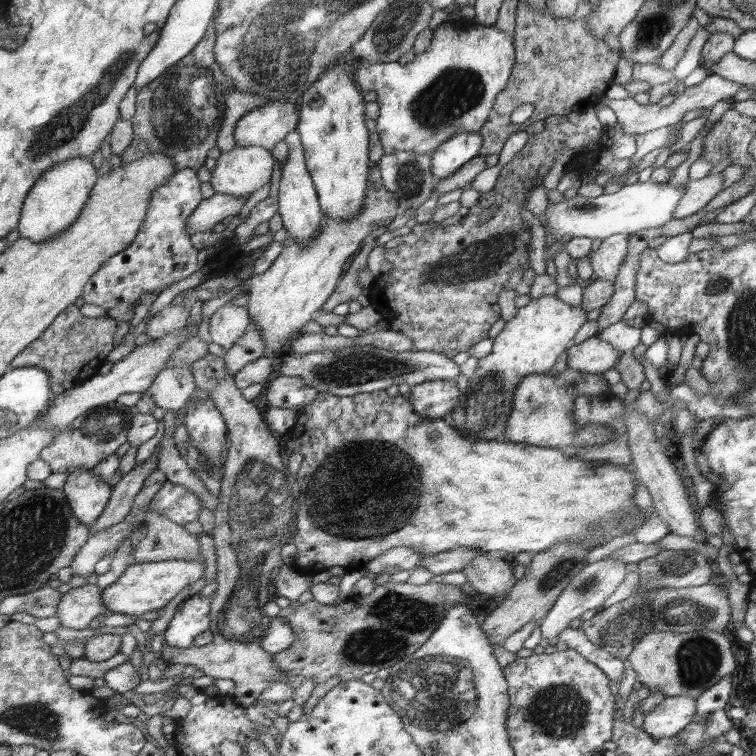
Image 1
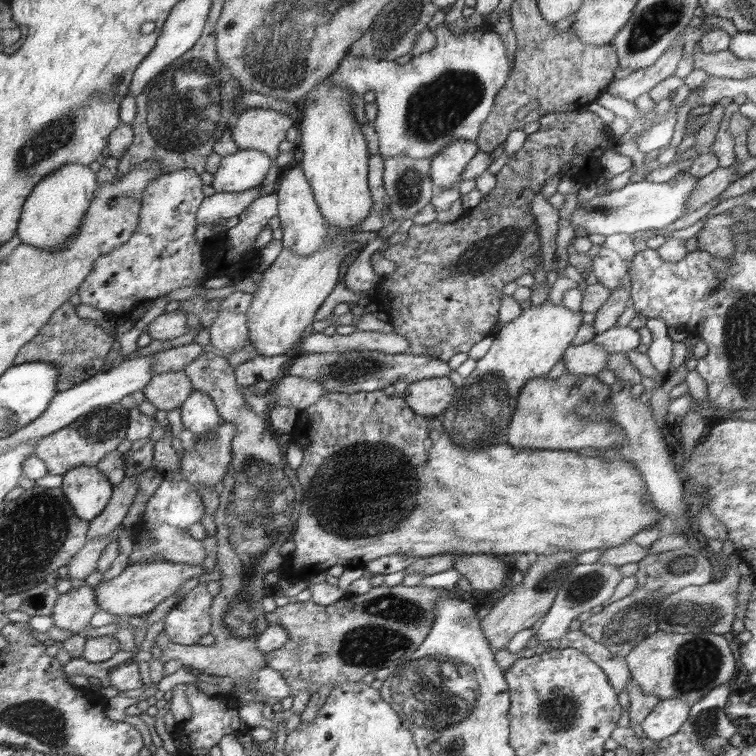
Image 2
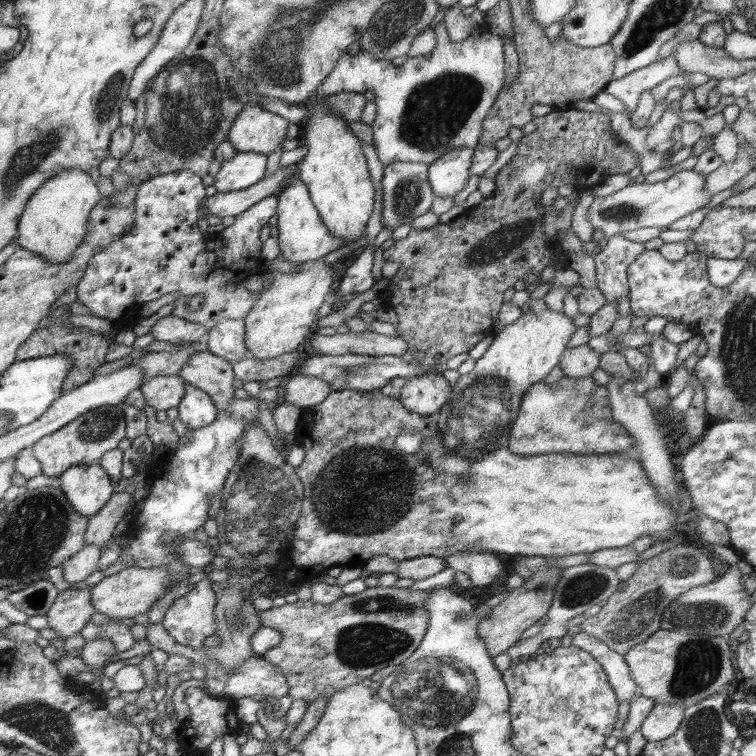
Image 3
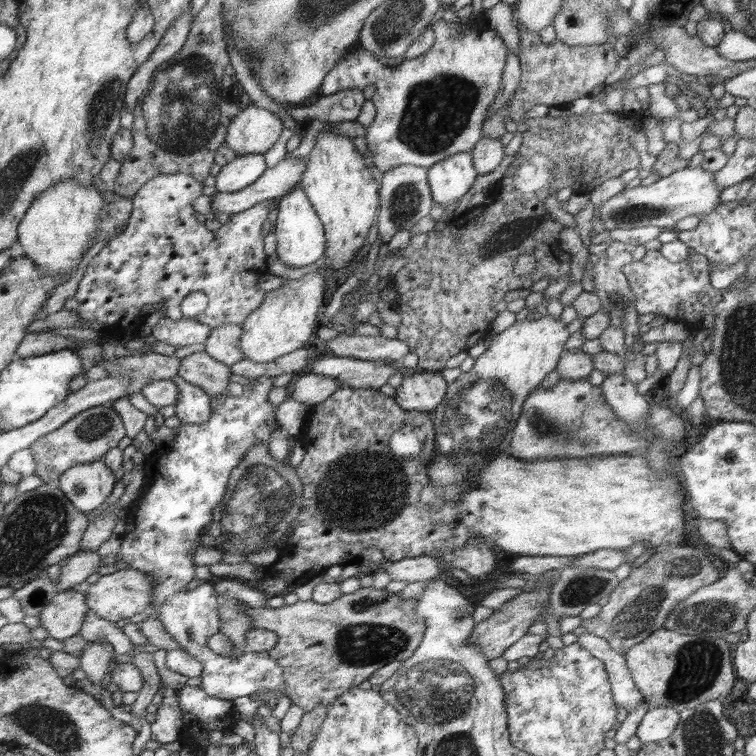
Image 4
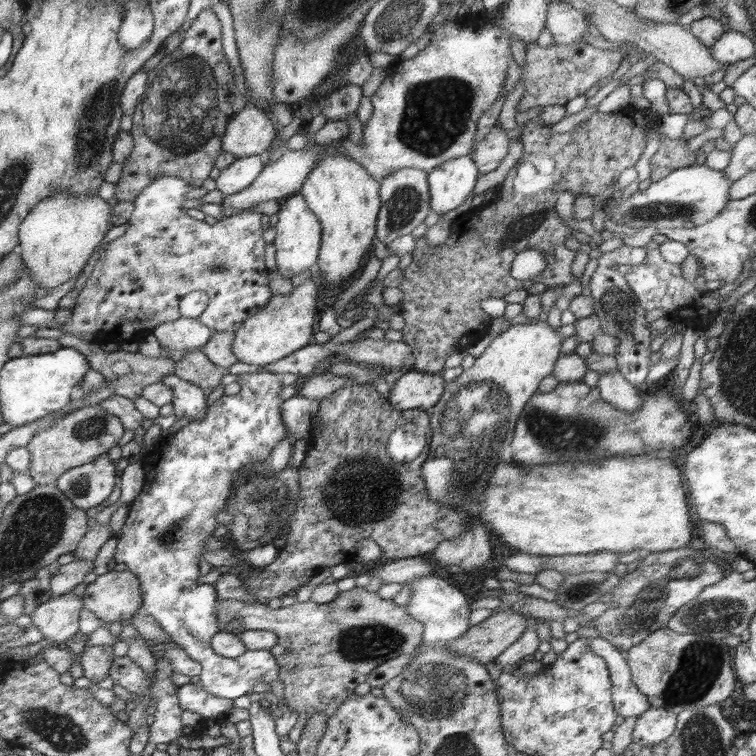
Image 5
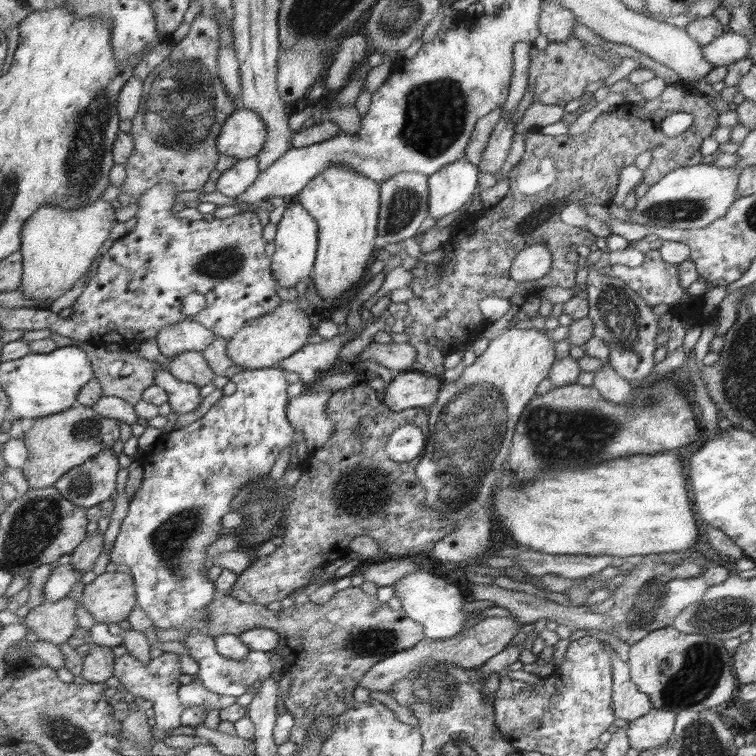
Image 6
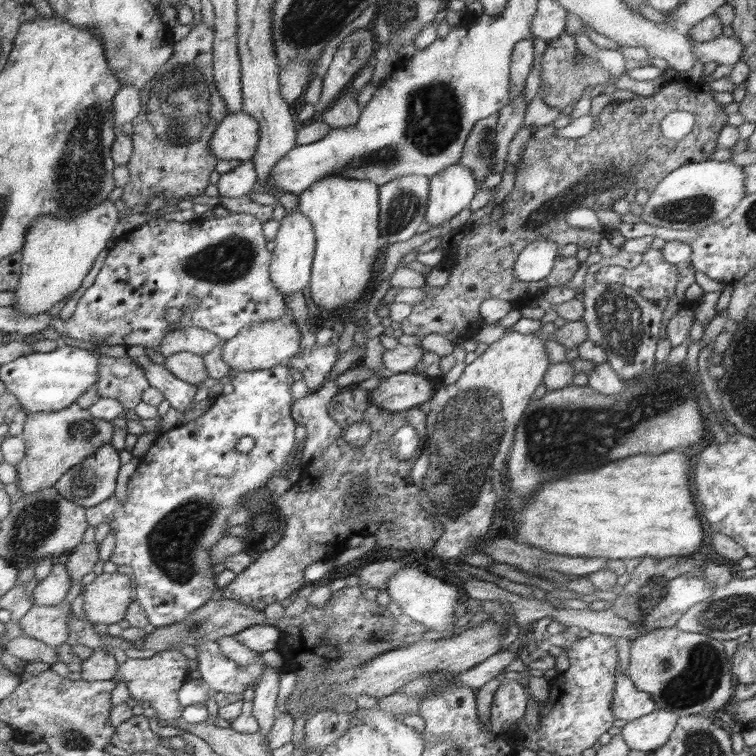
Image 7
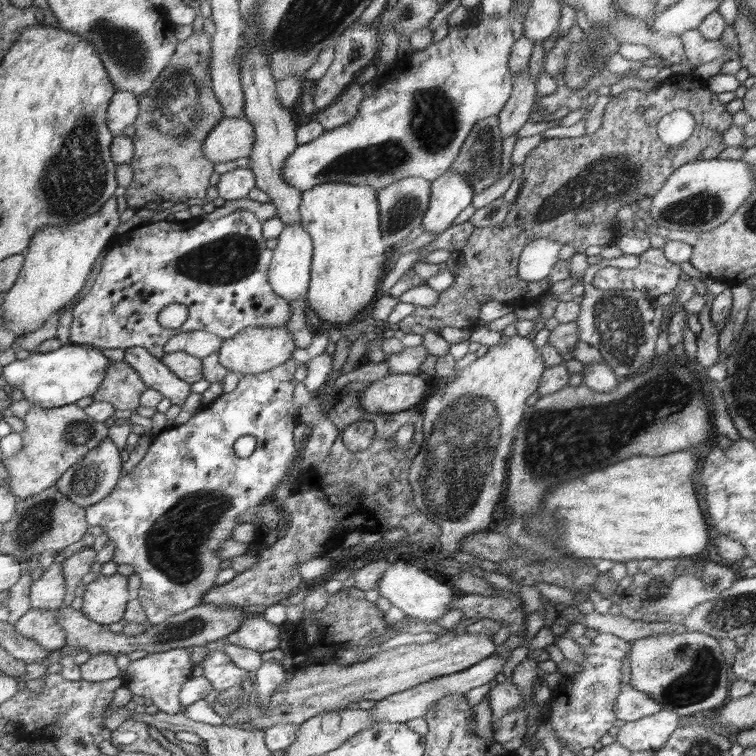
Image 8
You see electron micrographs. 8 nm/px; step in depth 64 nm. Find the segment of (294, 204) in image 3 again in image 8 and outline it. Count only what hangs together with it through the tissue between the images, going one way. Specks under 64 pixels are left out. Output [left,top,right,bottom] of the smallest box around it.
[270,223,314,302]

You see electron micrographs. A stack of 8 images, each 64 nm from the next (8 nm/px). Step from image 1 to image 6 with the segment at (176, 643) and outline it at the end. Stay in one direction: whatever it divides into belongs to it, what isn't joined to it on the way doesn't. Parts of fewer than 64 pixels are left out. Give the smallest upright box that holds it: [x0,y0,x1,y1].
[110,367,294,697]

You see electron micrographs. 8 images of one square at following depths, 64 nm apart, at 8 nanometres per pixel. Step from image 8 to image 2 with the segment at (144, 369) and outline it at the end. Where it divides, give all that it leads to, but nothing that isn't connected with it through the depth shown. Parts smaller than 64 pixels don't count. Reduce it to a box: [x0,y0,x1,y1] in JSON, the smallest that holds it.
[180,389,222,436]

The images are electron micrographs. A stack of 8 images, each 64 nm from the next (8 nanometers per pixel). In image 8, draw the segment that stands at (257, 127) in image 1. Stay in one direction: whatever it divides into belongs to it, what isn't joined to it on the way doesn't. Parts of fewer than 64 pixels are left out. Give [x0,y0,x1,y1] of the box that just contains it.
[203,117,255,164]

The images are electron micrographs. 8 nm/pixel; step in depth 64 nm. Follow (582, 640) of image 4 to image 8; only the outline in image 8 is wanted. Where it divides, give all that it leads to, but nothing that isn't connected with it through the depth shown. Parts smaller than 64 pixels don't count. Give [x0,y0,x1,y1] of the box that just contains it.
[616,683,663,723]

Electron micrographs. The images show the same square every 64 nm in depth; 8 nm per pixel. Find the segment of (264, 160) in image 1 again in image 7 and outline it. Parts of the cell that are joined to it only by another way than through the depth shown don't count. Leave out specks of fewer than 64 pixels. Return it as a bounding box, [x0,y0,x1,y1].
[215,159,259,198]

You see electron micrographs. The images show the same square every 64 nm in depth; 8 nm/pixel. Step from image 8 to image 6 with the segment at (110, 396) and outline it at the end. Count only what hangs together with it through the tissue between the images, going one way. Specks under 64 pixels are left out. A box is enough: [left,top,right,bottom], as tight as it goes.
[50,333,166,405]

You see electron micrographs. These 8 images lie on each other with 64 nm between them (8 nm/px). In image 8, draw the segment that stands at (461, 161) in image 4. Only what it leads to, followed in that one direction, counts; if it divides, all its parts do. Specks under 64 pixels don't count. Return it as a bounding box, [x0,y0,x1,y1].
[423,172,475,232]

